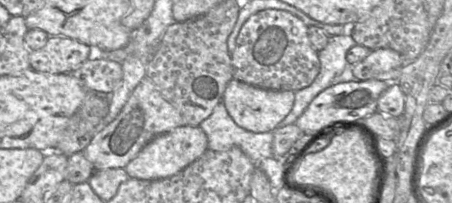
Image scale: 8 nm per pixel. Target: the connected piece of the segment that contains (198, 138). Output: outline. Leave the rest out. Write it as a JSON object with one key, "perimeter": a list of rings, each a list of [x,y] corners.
{"perimeter":[[[180,126],[156,136],[124,168],[129,178],[157,180],[172,177],[199,159],[208,150],[208,139],[200,126]]]}

